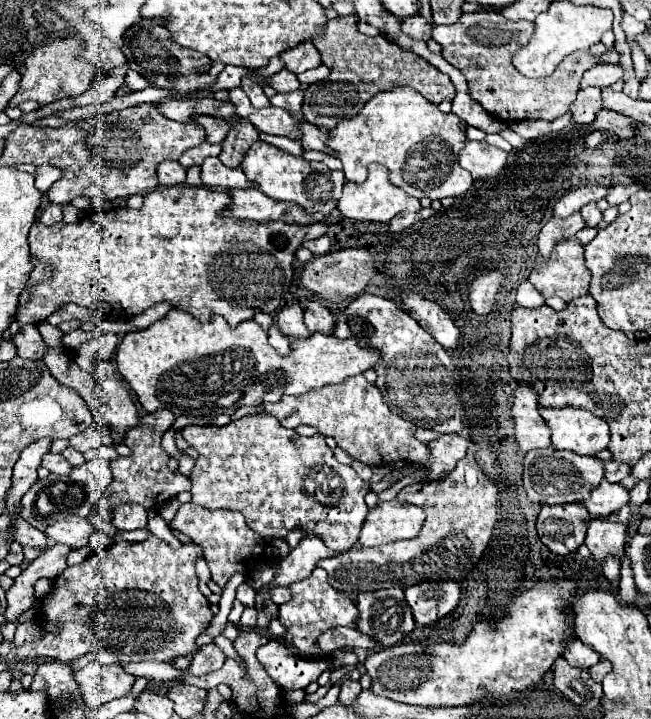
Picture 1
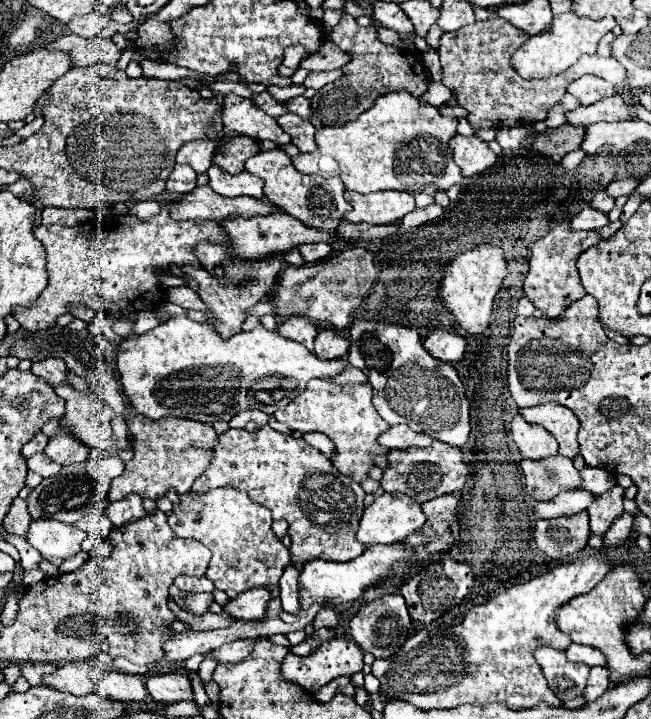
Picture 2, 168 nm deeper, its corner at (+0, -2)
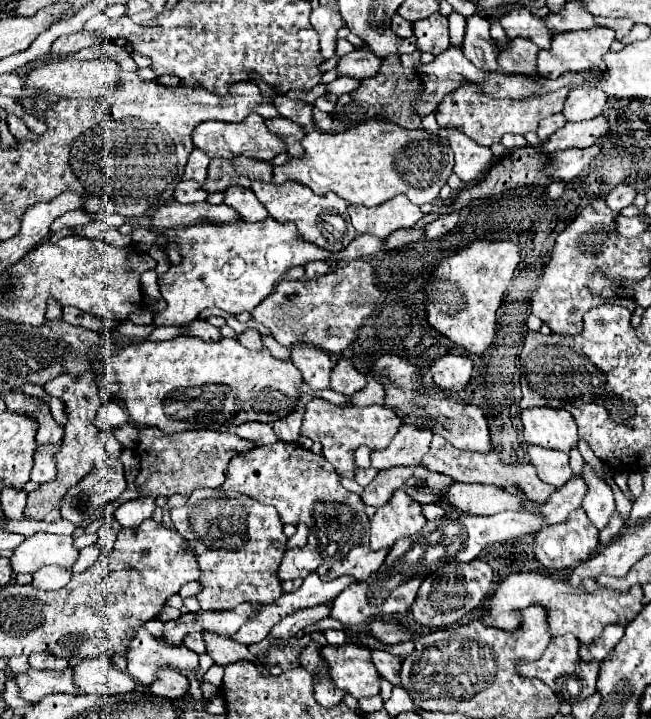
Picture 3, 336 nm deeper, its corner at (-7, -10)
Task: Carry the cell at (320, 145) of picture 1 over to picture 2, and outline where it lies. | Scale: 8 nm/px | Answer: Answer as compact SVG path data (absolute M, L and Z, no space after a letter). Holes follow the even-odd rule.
M286 113L286 115L278 117L276 121L292 137L292 143L300 149L300 153L310 153L310 151L316 149L316 141L314 141L316 129L308 119Z

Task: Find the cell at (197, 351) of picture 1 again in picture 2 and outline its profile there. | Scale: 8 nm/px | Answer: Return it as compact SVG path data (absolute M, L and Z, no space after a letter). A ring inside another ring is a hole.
M184 315L172 317L144 335L124 339L116 355L116 369L120 373L122 389L130 405L136 413L148 415L154 421L172 415L182 419L216 423L230 421L242 411L258 409L264 413L276 413L278 409L286 407L296 395L300 395L300 391L304 391L310 379L332 377L340 373L344 365L348 365L346 359L322 361L300 343L284 339L276 331L268 331L262 325L258 325L254 331L236 333L230 339L222 339L210 323L196 323Z

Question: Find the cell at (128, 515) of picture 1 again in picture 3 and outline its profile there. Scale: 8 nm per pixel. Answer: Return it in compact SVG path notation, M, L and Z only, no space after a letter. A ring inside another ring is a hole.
M139 497L139 499L133 499L133 501L121 503L115 511L115 519L119 521L121 527L139 525L143 519L153 515L153 509L155 509L155 499Z

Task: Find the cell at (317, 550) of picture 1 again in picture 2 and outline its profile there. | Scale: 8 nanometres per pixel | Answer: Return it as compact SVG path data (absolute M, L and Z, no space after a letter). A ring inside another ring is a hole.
M256 587L252 591L244 591L244 595L232 597L222 611L226 611L232 619L256 621L266 615L266 605L270 601L270 591L264 587Z

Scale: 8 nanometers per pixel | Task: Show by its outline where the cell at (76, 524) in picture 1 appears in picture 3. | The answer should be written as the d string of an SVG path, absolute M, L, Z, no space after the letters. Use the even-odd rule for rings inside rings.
M35 533L13 551L11 567L15 573L35 573L45 565L71 569L77 555L79 551L75 549L71 535Z

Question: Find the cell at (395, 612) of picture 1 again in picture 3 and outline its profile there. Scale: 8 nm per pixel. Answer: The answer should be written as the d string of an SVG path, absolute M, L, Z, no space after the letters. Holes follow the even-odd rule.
M369 649L369 651L371 651L373 663L375 663L377 671L381 673L381 677L391 681L391 685L399 685L399 669L401 669L403 659L385 649Z

